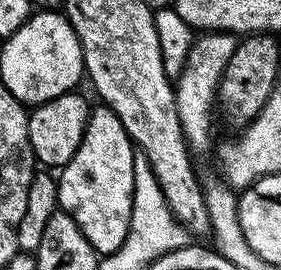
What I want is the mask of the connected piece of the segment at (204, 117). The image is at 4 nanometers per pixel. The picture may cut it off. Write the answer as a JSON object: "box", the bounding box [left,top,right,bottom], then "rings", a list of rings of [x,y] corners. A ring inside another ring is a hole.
{"box":[173,32,238,155],"rings":[[[205,32],[194,37],[185,67],[175,79],[173,87],[175,108],[179,112],[179,124],[185,137],[185,144],[194,155],[205,154],[209,150],[209,145],[210,150],[214,145],[213,110],[215,114],[217,85],[225,74],[225,65],[227,60],[231,60],[238,41],[238,35],[220,32]]]}

